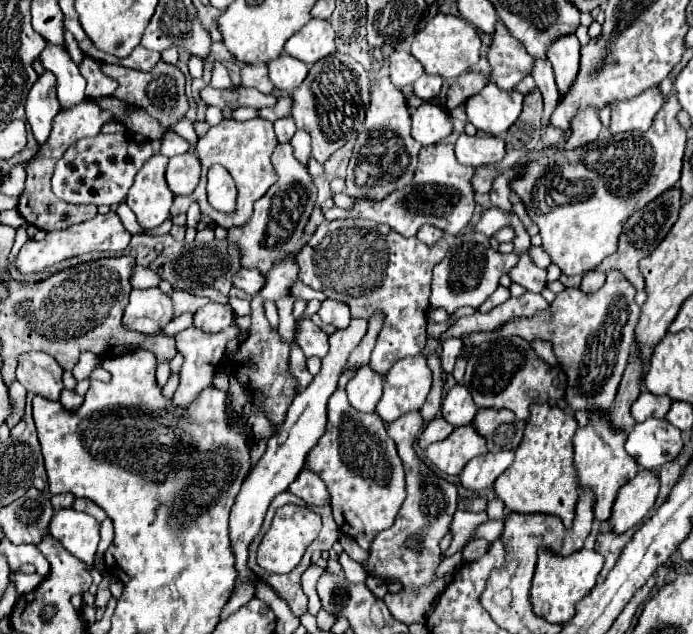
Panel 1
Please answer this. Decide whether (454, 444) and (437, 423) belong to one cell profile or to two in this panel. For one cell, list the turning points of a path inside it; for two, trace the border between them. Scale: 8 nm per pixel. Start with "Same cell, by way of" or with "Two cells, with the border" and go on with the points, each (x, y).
Two cells, with the border (425, 449), (434, 442), (439, 442), (440, 440), (445, 440), (446, 438), (448, 438), (448, 436), (450, 436), (450, 434), (454, 431), (455, 427)

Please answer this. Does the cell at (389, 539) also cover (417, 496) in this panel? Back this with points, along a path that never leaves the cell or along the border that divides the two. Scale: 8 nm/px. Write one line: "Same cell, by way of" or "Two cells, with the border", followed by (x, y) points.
Same cell, by way of (405, 531)

